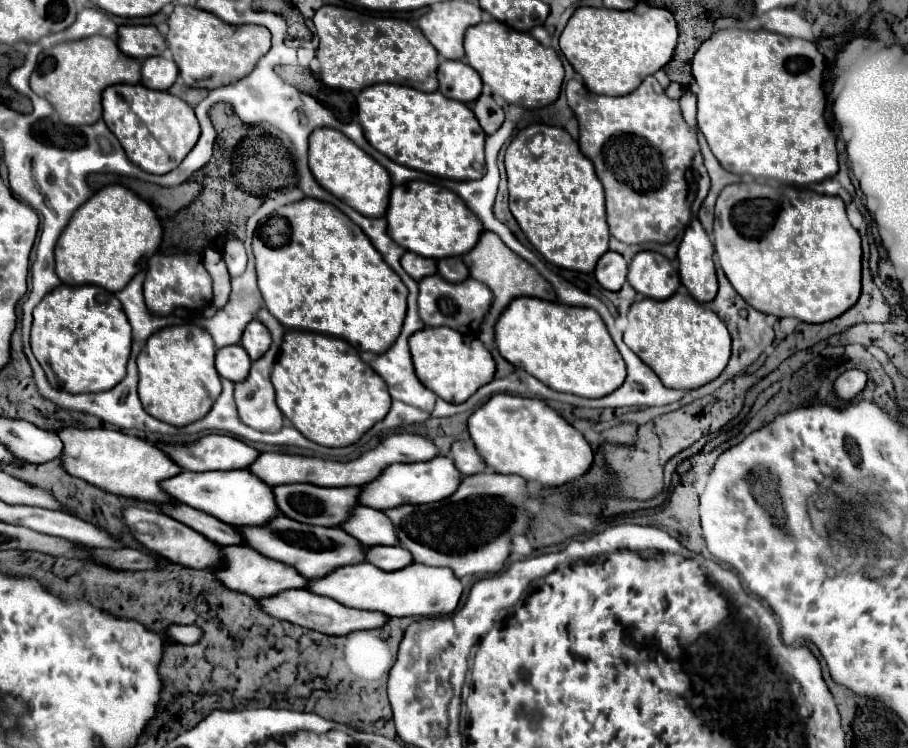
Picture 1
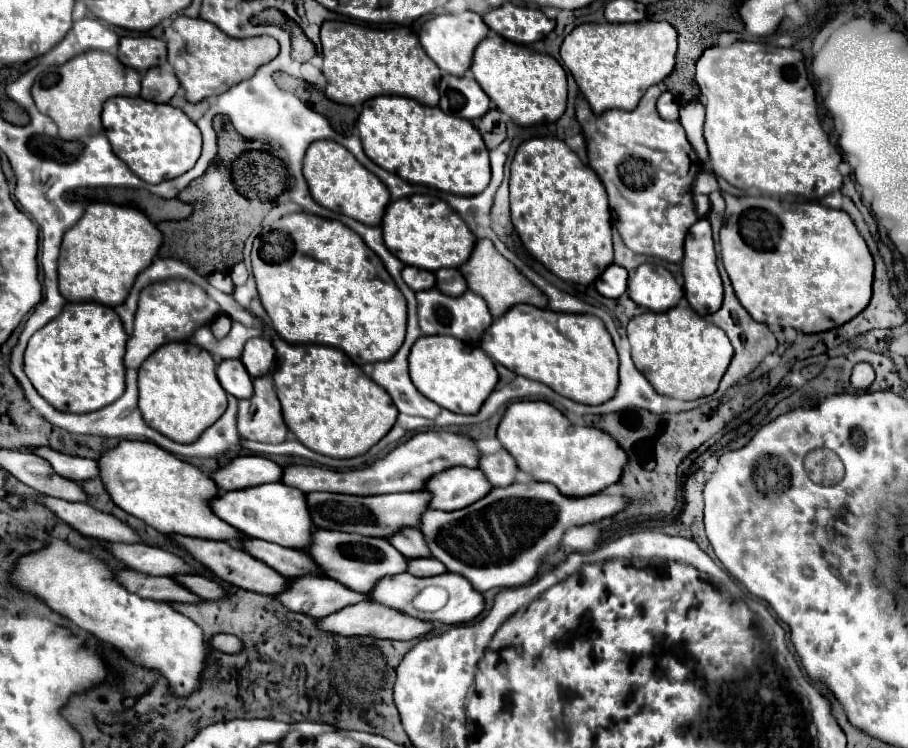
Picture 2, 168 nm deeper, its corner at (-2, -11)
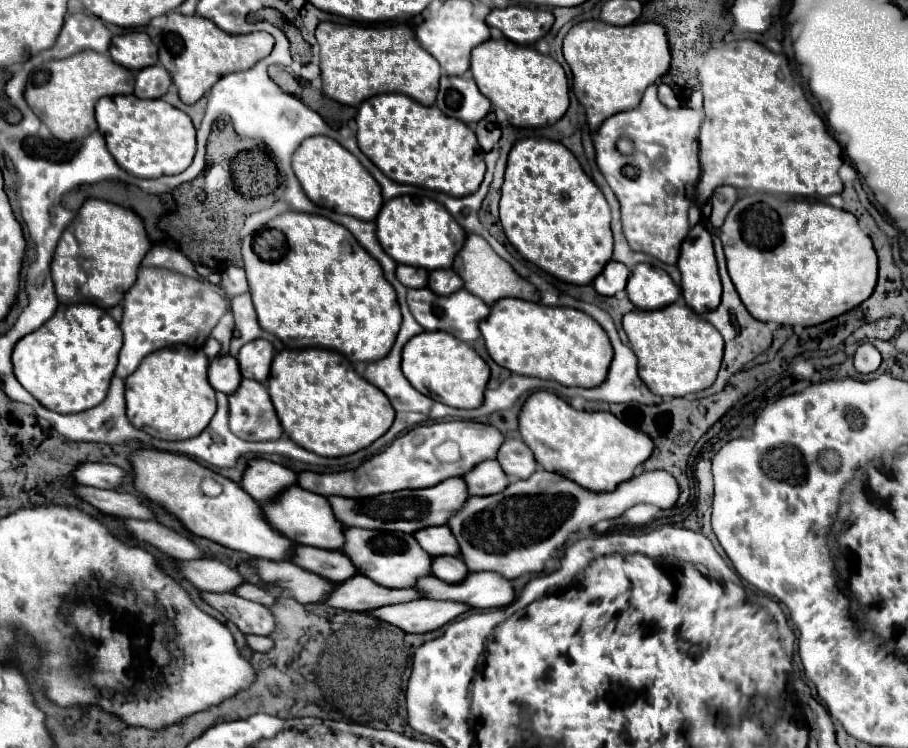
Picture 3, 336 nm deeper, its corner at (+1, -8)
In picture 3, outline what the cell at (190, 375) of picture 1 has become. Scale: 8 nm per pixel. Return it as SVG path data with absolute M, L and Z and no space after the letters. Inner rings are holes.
M169 346L151 352L139 368L125 378L129 422L163 440L187 440L203 432L215 414L215 390L207 378L209 358L201 348Z

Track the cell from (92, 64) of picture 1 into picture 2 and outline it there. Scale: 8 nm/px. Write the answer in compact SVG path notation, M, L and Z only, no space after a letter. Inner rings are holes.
M88 51L76 55L64 65L54 65L42 71L32 87L32 97L44 115L48 115L60 129L60 139L78 139L86 135L102 133L102 103L110 97L136 97L140 93L138 71L124 67L112 53L104 51Z

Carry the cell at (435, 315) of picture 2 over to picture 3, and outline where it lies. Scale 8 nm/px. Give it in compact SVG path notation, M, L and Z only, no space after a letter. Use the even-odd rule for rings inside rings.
M429 288L409 290L407 304L415 320L425 330L443 330L463 342L473 342L475 338L479 338L479 322L485 320L485 316L489 316L491 312L491 308L483 300L479 300L471 292L465 292L465 288L461 288L459 292L453 292L453 296L437 296L435 292L429 292Z

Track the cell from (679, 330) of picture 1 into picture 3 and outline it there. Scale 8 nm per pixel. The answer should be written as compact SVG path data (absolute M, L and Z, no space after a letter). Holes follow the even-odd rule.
M669 304L661 310L633 310L629 314L623 316L623 330L629 338L629 346L635 352L637 360L639 360L639 376L641 380L649 386L649 390L657 396L687 396L687 394L695 394L701 392L705 388L709 388L719 372L721 366L721 358L723 358L723 348L725 342L721 340L721 334L713 328L713 324L709 324L707 320L699 318L689 306L681 306L681 304Z

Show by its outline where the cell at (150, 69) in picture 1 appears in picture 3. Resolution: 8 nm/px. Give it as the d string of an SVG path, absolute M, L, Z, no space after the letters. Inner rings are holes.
M149 66L139 70L135 78L137 98L163 98L171 86L171 76L161 66Z

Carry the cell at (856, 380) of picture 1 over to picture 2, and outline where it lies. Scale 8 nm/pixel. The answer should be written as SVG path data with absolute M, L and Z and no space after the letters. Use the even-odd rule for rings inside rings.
M858 363L856 367L854 367L854 371L852 371L852 385L856 387L856 389L866 389L866 387L870 387L870 383L874 381L874 369L872 369L872 365L870 363Z

